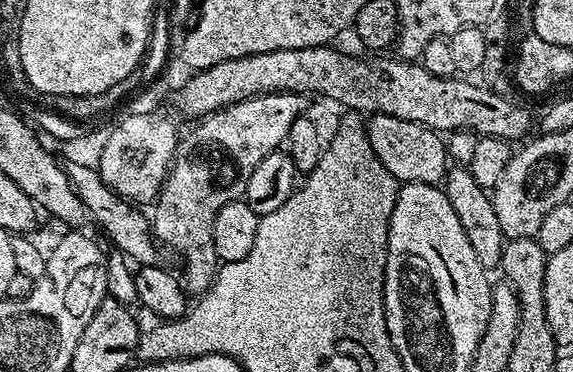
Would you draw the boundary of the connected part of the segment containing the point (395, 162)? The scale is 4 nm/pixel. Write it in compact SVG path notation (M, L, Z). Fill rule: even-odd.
M383 113L371 116L368 124L370 146L380 163L399 183L415 181L425 185L438 185L446 176L448 154L445 140L435 130Z

